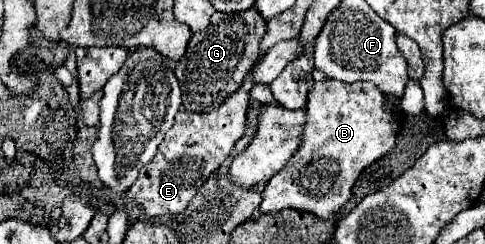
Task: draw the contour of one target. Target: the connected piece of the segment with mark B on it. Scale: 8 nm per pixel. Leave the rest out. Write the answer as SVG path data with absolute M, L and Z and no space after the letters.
M316 82L308 98L304 142L286 168L266 184L260 212L274 214L284 208L296 208L320 220L336 220L336 214L340 214L350 200L352 186L362 170L394 148L396 132L398 124L394 116L384 110L384 94L372 82Z

